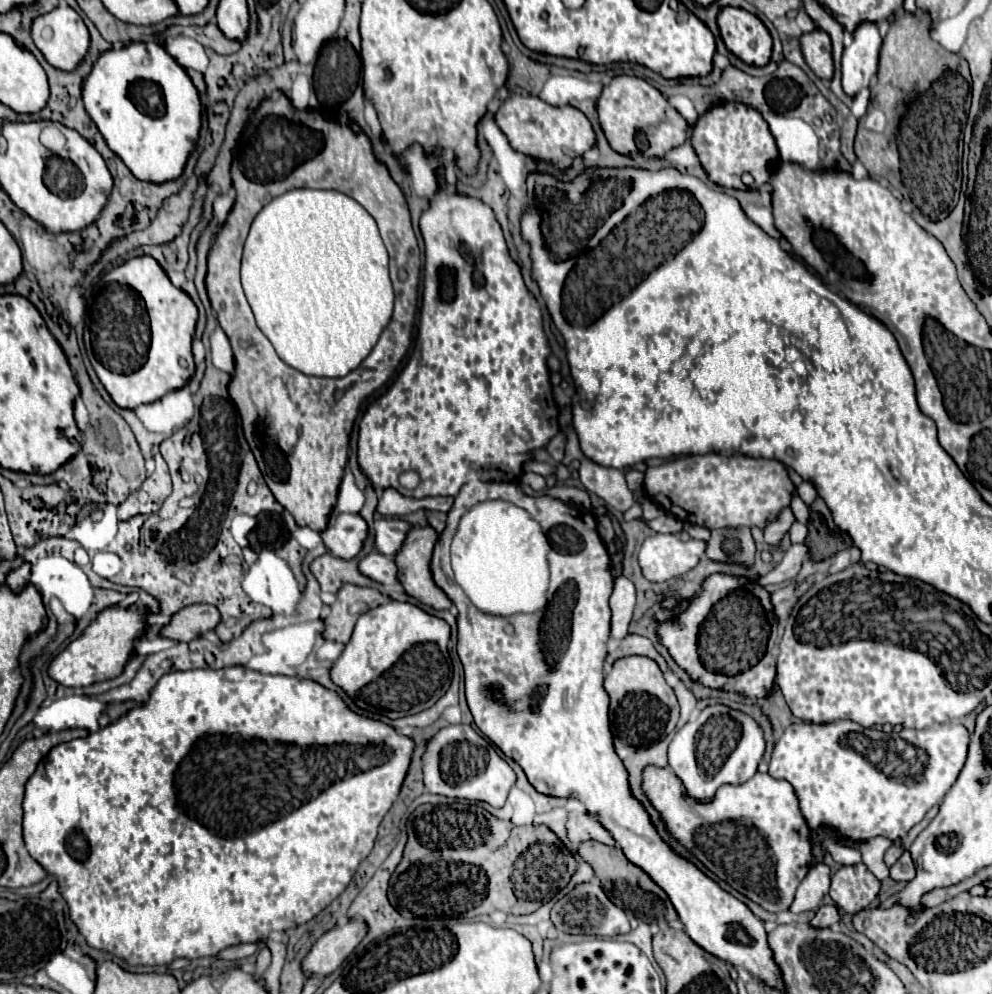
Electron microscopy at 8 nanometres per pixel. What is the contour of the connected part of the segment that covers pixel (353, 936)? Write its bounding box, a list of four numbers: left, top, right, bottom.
[303,920,369,976]

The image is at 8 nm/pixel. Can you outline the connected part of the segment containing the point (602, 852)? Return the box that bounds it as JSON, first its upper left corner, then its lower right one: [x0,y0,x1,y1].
[579,842,677,924]

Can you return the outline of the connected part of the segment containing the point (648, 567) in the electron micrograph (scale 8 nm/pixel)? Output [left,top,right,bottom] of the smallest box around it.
[639,534,707,582]

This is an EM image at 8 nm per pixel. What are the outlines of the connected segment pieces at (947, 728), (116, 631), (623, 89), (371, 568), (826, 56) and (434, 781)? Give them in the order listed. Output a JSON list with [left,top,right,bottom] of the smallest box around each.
[[769,722,969,842],[49,608,149,686],[597,76,689,156],[359,552,399,584],[799,28,831,80],[423,726,515,808]]

